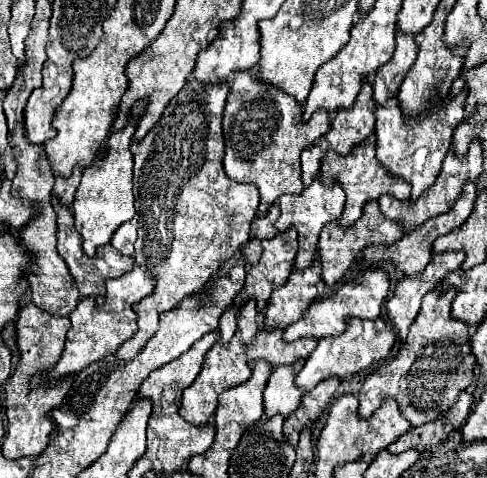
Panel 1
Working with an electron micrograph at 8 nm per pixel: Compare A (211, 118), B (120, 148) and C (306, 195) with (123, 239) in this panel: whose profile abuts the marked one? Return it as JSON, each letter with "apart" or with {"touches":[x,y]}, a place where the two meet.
{"A":{"touches":[134,243]},"B":{"touches":[117,228]},"C":"apart"}

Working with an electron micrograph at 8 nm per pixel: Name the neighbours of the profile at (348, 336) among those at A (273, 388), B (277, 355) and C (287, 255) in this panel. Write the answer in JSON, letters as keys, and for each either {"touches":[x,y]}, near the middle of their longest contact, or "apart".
{"A":{"touches":[296,385]},"B":{"touches":[313,350]},"C":"apart"}

